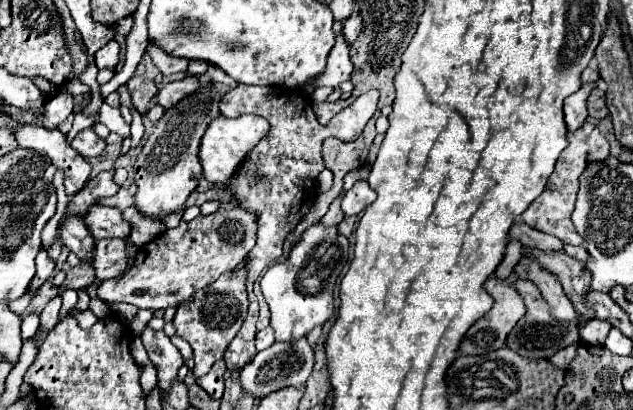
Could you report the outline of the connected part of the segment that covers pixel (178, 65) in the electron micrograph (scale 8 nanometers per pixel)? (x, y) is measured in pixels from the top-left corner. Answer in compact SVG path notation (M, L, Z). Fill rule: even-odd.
M148 44L148 50L146 50L152 58L152 62L156 64L156 68L168 76L168 74L174 74L174 72L184 72L186 70L186 64L188 60L186 58L176 58L176 56L170 56L166 52L162 52L160 48L156 48L154 44Z

